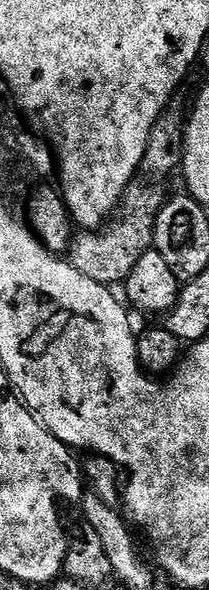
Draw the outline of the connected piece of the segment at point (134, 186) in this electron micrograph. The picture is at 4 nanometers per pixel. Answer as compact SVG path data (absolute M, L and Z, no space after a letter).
M141 182L130 183L125 191L125 198L100 230L82 230L69 244L68 262L72 263L75 269L79 269L83 277L91 277L91 281L106 285L124 284L131 269L135 269L139 257L154 250L155 221L159 217L159 209L166 201L167 192L156 182Z

